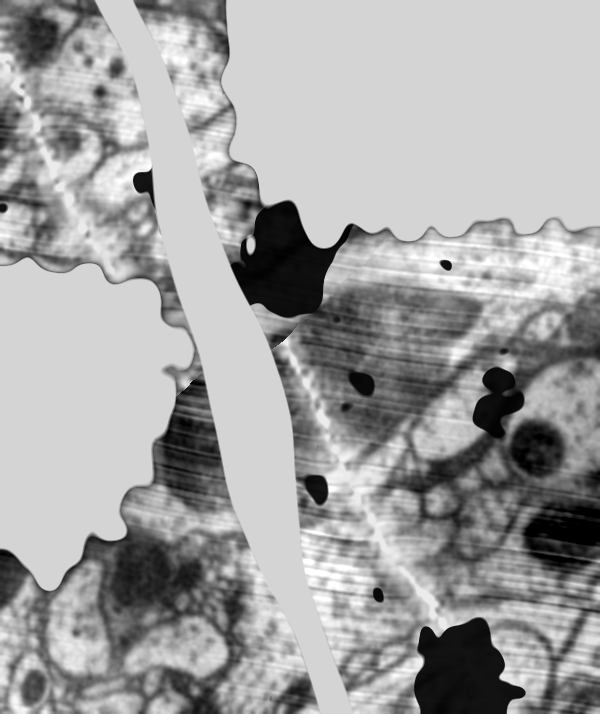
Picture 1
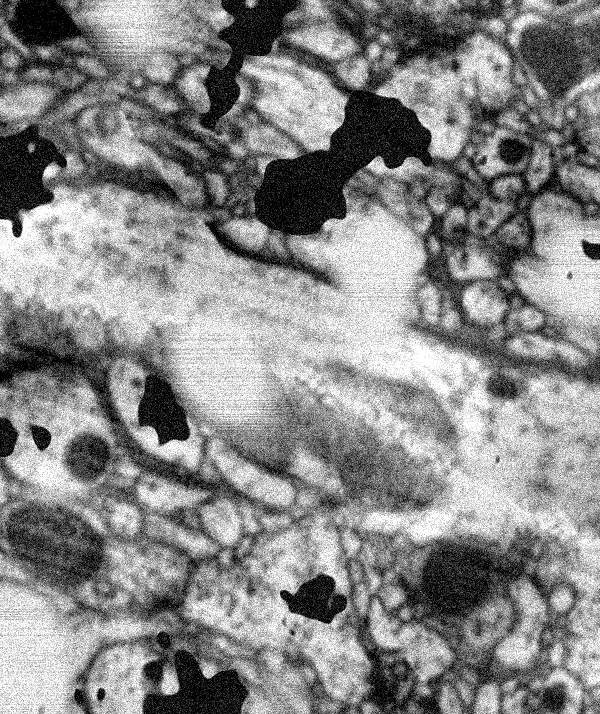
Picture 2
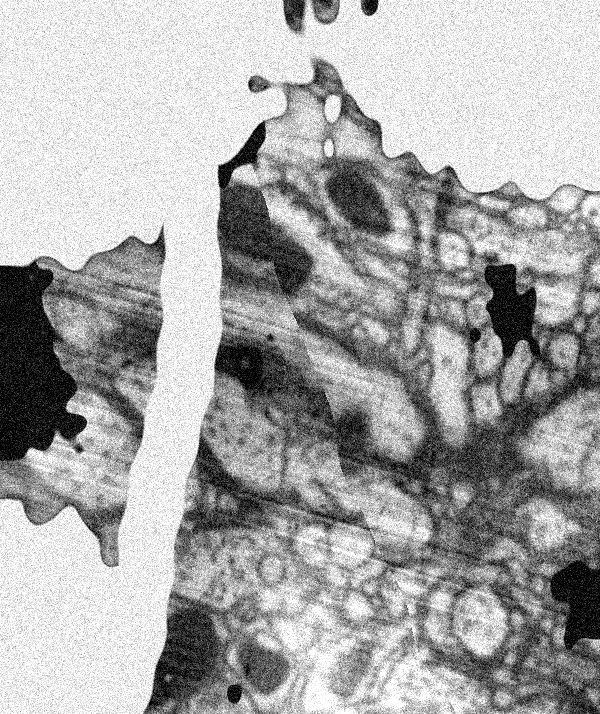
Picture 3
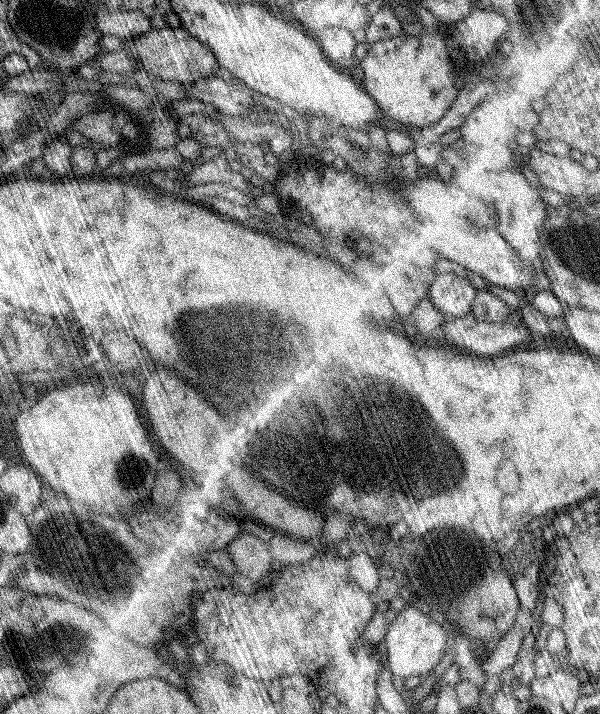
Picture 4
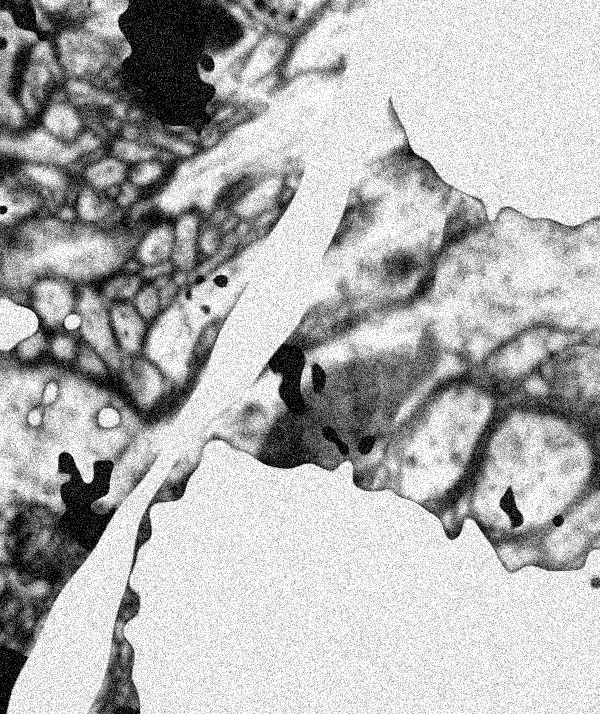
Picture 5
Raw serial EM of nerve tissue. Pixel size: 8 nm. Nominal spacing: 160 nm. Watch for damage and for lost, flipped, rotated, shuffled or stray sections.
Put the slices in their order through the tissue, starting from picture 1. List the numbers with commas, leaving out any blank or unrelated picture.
1, 2, 4, 5, 3

